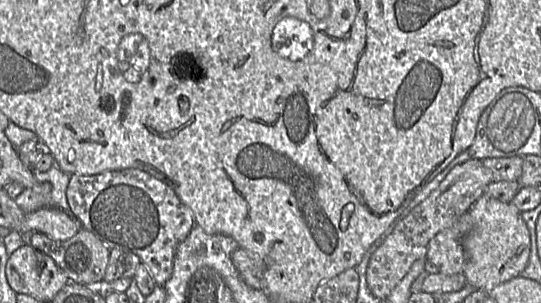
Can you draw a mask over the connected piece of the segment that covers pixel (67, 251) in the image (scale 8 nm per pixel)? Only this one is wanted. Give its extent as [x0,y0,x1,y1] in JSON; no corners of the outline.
[28,228,110,285]

